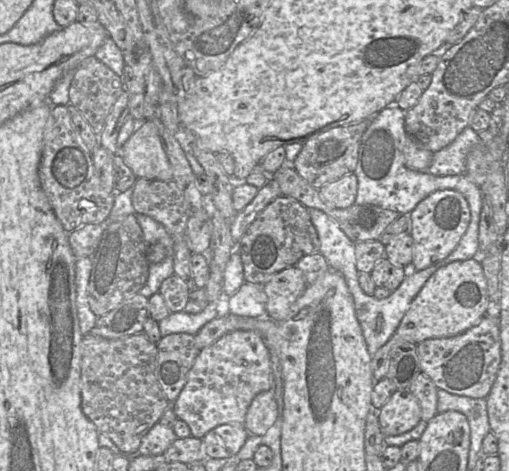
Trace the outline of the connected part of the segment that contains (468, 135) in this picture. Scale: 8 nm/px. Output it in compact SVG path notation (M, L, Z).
M466 127L447 147L433 153L427 172L435 176L465 175L466 158L470 150L483 143L478 133Z

